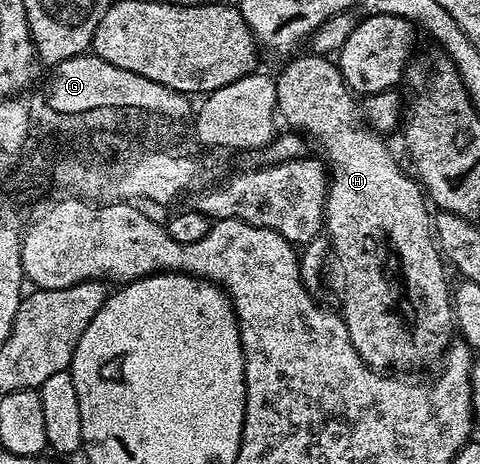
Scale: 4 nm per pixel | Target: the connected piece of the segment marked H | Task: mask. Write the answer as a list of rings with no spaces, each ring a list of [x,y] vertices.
[[[311,53],[303,54],[289,58],[285,62],[289,63],[281,69],[280,75],[275,76],[276,111],[281,120],[284,118],[292,126],[289,128],[293,132],[307,137],[311,142],[313,139],[320,146],[319,154],[330,172],[328,196],[324,198],[324,227],[334,263],[340,266],[340,283],[344,286],[340,291],[340,303],[344,306],[342,314],[346,329],[350,333],[350,341],[368,366],[380,369],[378,357],[382,355],[382,329],[386,329],[386,307],[388,303],[392,303],[390,291],[382,277],[382,265],[386,265],[386,255],[400,249],[402,267],[406,267],[406,287],[412,299],[412,309],[416,309],[418,313],[416,331],[418,337],[420,333],[422,337],[426,333],[424,353],[432,355],[438,349],[447,351],[454,335],[452,296],[450,283],[448,287],[448,279],[444,273],[446,263],[434,238],[434,219],[431,214],[428,216],[430,207],[426,202],[425,192],[415,178],[410,175],[408,177],[396,164],[388,152],[387,145],[380,140],[383,138],[362,122],[358,114],[357,100],[345,85],[339,66],[331,58]]]

